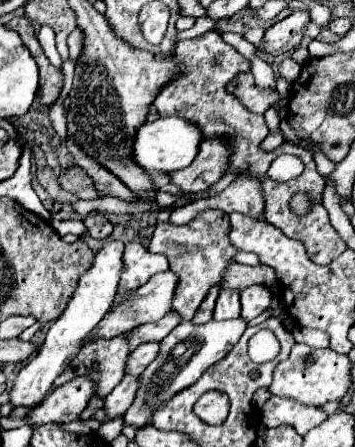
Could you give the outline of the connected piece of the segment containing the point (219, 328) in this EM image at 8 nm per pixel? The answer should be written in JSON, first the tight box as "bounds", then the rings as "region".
{"bounds":[123,316,249,428],"region":[[[241,316],[233,320],[225,320],[225,322],[211,320],[205,326],[195,326],[193,322],[181,322],[177,330],[173,330],[167,338],[163,338],[159,356],[141,374],[141,388],[137,390],[137,398],[129,406],[129,410],[123,414],[125,424],[133,424],[135,428],[149,424],[153,406],[161,406],[161,402],[171,398],[173,392],[183,390],[185,386],[191,386],[209,366],[225,358],[233,350],[233,346],[239,342],[247,324],[249,322]]]}

